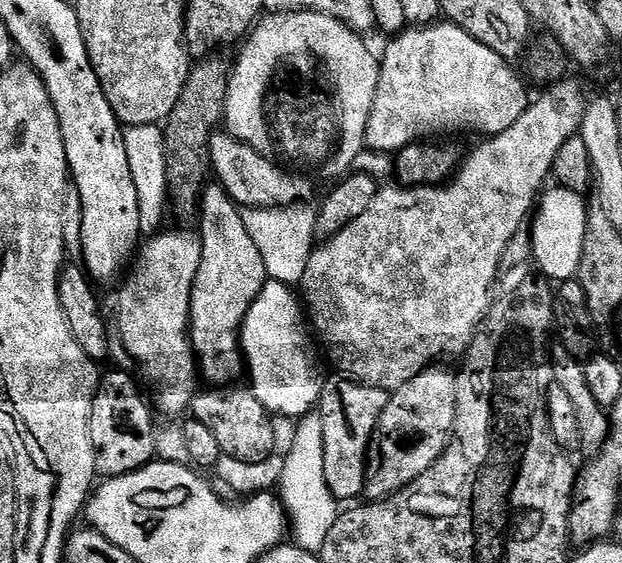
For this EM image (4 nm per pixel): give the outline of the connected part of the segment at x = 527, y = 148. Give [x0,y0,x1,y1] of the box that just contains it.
[301,79,589,391]

